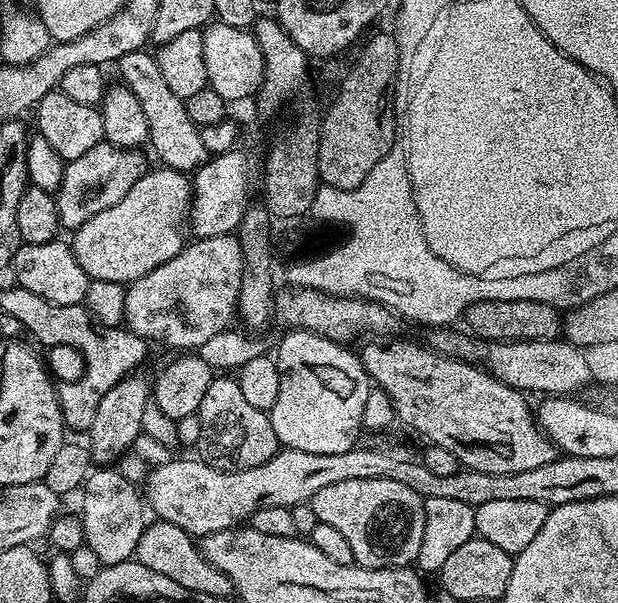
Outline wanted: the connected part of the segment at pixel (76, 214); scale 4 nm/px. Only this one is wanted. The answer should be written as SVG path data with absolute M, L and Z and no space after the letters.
M107 141L94 145L94 149L82 153L82 157L67 160L62 185L54 193L61 228L78 228L90 221L94 213L102 213L102 209L118 205L118 201L122 201L122 197L134 189L134 181L141 179L145 170L146 164L139 152L125 151L125 148L114 147Z

